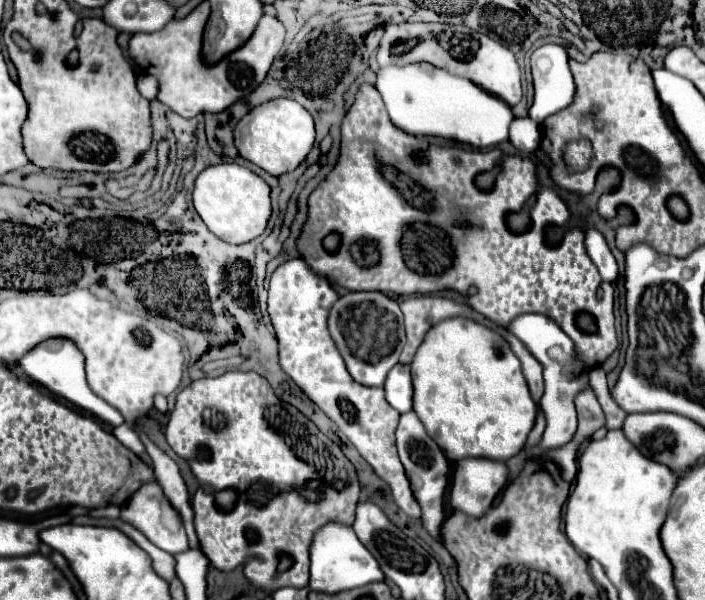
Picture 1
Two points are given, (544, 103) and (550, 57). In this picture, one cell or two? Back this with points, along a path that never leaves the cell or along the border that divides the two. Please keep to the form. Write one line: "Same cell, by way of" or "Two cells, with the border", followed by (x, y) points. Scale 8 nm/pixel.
Same cell, by way of (554, 79)

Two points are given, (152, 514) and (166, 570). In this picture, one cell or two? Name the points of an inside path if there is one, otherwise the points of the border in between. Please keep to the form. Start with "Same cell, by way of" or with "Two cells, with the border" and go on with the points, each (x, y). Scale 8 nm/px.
Two cells, with the border (141, 532), (144, 532), (145, 536), (148, 536), (148, 539), (161, 548), (161, 550), (174, 555)

